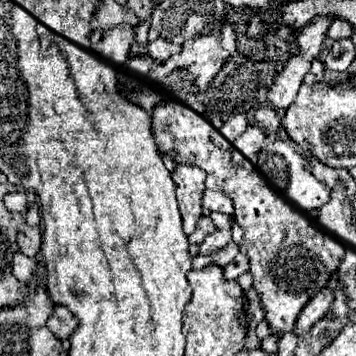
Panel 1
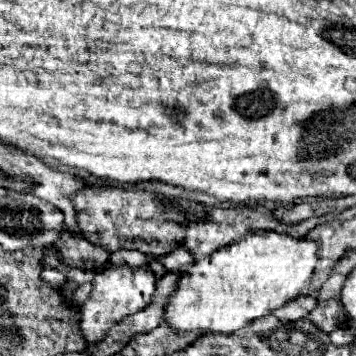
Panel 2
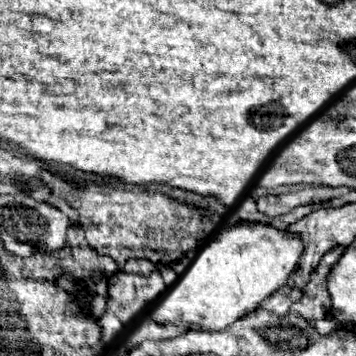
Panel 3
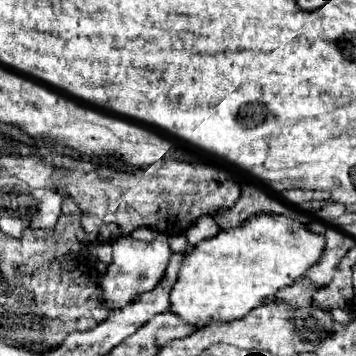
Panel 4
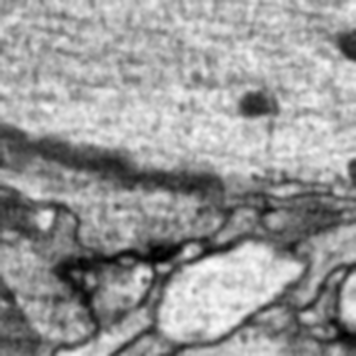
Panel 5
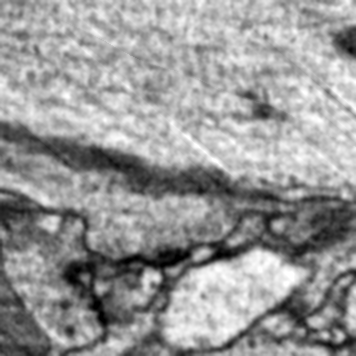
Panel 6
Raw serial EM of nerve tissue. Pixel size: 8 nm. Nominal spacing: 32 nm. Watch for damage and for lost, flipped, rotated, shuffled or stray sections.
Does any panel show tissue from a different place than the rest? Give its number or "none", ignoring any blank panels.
1

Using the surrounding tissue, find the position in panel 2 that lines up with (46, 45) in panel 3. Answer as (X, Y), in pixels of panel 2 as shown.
(36, 36)

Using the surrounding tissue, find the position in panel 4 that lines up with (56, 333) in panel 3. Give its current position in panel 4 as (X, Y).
(57, 304)

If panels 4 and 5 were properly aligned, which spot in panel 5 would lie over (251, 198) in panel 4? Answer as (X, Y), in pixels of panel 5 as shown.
(234, 223)

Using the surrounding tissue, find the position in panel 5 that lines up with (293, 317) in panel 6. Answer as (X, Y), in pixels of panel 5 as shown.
(285, 312)

